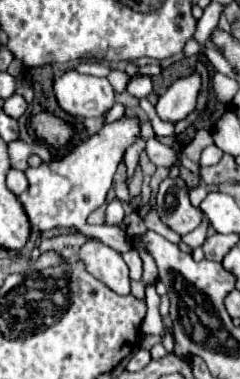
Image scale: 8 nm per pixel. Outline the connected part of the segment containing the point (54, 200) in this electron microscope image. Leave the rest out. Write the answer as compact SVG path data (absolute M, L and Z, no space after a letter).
M124 115L114 123L106 123L96 135L76 145L62 159L56 159L48 165L42 163L40 167L28 167L26 177L30 181L30 187L18 199L22 203L24 213L28 215L32 231L48 231L54 227L76 227L84 235L100 239L102 243L110 245L120 253L132 249L132 243L128 239L126 241L120 239L120 231L102 231L102 227L88 225L86 219L94 209L104 205L118 163L122 161L126 149L138 139L138 133L140 133L138 117Z

